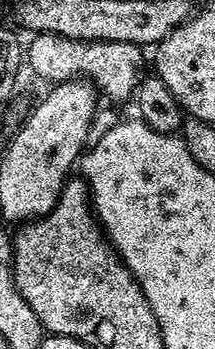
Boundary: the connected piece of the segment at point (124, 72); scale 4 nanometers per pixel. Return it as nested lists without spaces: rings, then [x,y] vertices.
[[[58,34],[33,35],[26,48],[26,62],[33,72],[48,84],[69,82],[73,78],[84,77],[93,83],[95,89],[112,100],[131,99],[137,85],[143,79],[143,47],[128,41],[86,42],[82,39],[64,38]]]

